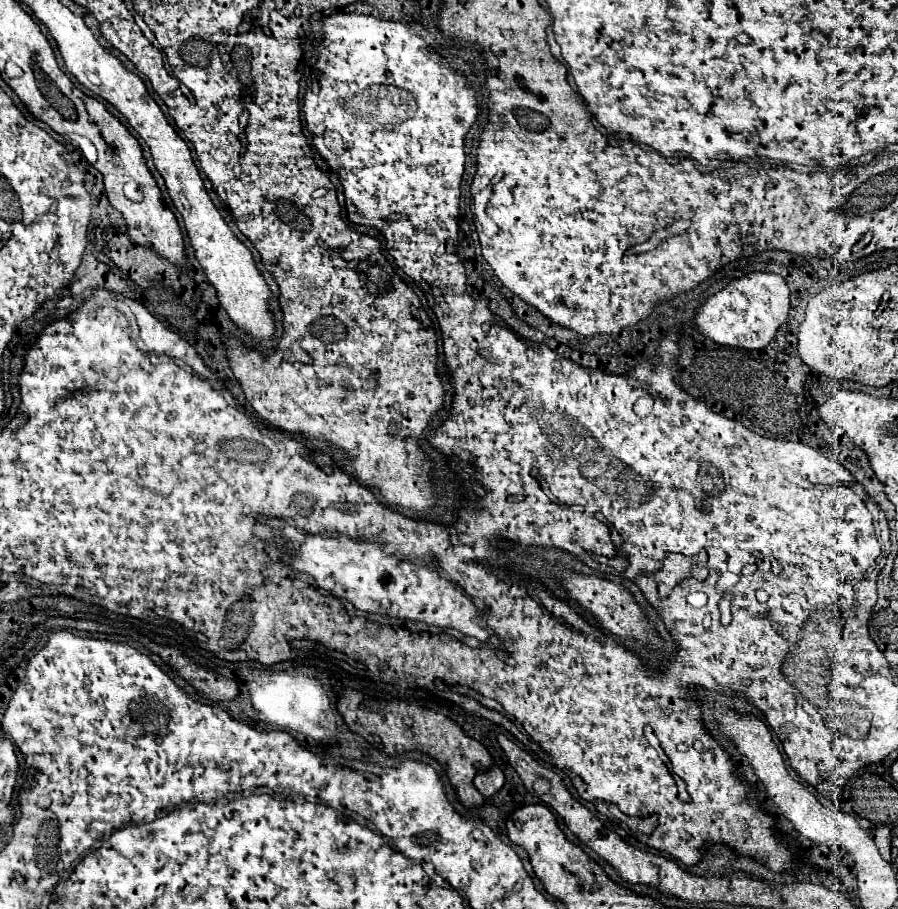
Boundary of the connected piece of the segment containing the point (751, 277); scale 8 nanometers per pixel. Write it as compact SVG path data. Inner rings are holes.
M749 272L743 278L731 280L723 290L711 294L693 318L693 326L701 336L713 342L745 350L765 348L779 326L787 320L789 312L789 286L781 274L775 272Z

